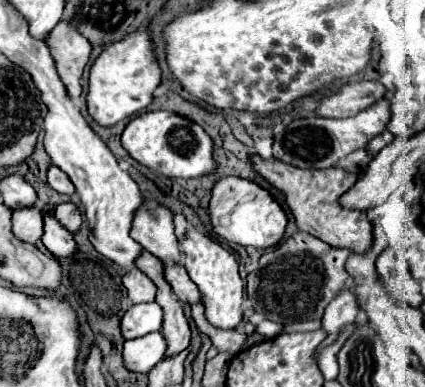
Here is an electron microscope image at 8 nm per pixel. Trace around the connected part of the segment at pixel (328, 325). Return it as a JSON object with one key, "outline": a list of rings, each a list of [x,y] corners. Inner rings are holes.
{"outline":[[[344,286],[340,294],[326,306],[326,312],[322,316],[322,328],[328,332],[328,338],[320,344],[320,348],[332,344],[340,328],[356,322],[358,314],[360,314],[360,306],[356,306],[356,294],[352,294],[352,290]]]}

